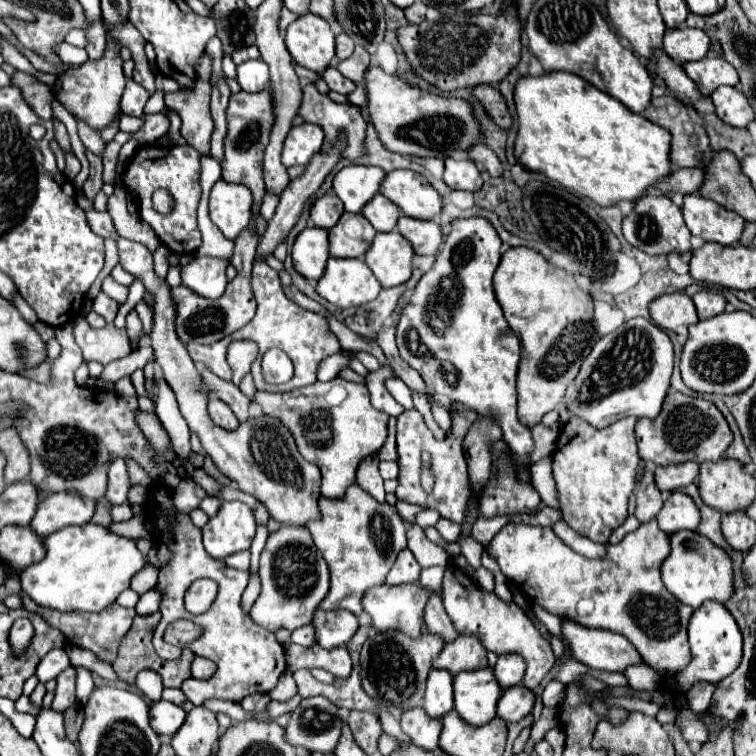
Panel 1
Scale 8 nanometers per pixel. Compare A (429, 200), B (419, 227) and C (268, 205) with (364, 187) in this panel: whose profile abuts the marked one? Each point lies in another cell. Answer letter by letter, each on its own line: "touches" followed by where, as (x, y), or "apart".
A: touches (381, 182)
B: apart
C: apart

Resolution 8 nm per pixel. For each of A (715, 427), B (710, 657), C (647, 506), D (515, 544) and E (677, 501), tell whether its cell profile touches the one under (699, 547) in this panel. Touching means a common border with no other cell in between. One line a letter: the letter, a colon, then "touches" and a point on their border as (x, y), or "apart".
A: apart
B: touches (709, 601)
C: apart
D: touches (666, 586)
E: touches (681, 530)

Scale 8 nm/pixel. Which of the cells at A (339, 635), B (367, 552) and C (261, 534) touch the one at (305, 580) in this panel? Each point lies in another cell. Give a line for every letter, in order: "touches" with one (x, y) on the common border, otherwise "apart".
A: touches (313, 615)
B: touches (324, 560)
C: touches (260, 552)

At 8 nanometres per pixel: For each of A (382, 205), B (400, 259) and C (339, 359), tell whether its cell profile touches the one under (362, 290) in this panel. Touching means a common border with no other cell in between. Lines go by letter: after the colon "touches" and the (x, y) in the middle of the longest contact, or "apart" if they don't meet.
A: apart
B: touches (372, 272)
C: apart

